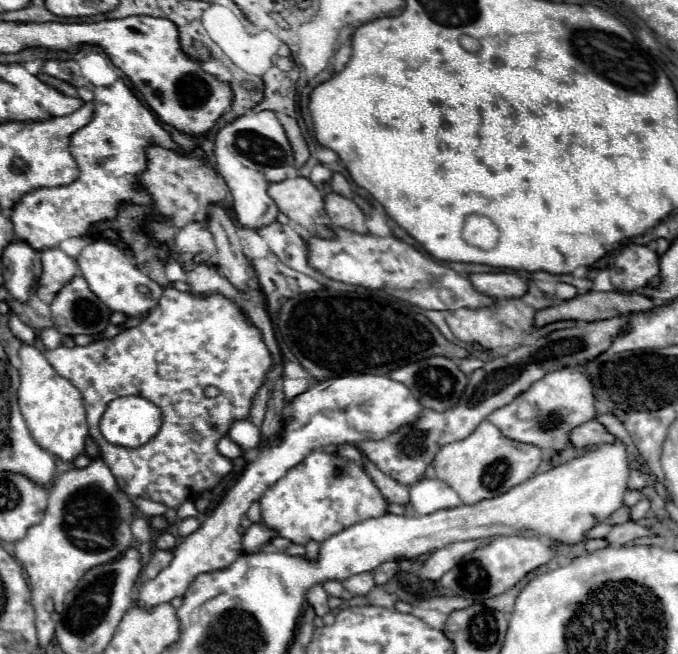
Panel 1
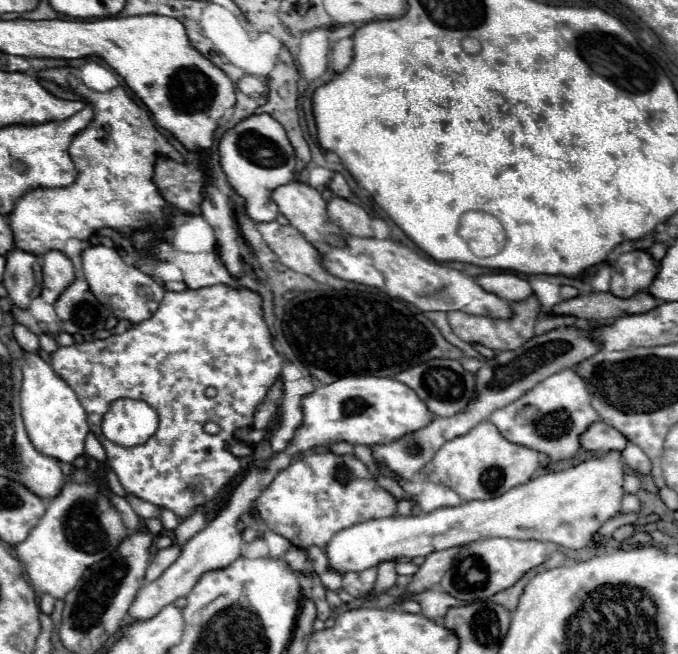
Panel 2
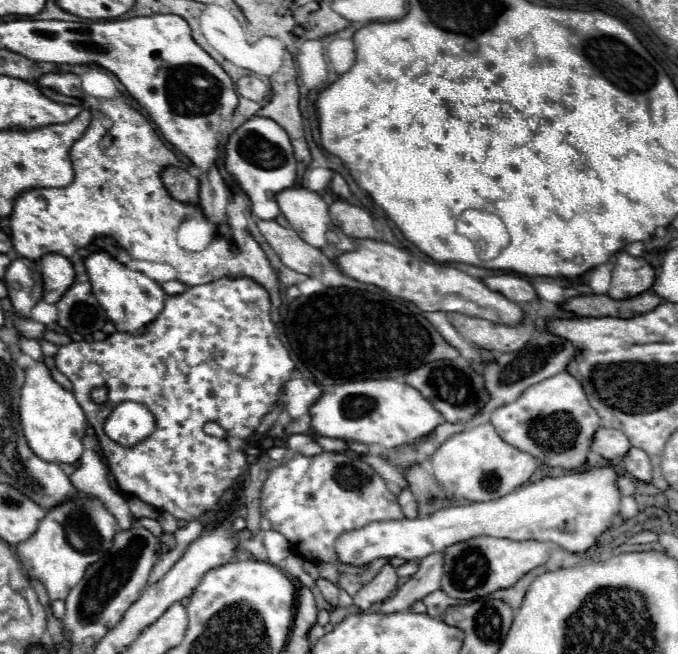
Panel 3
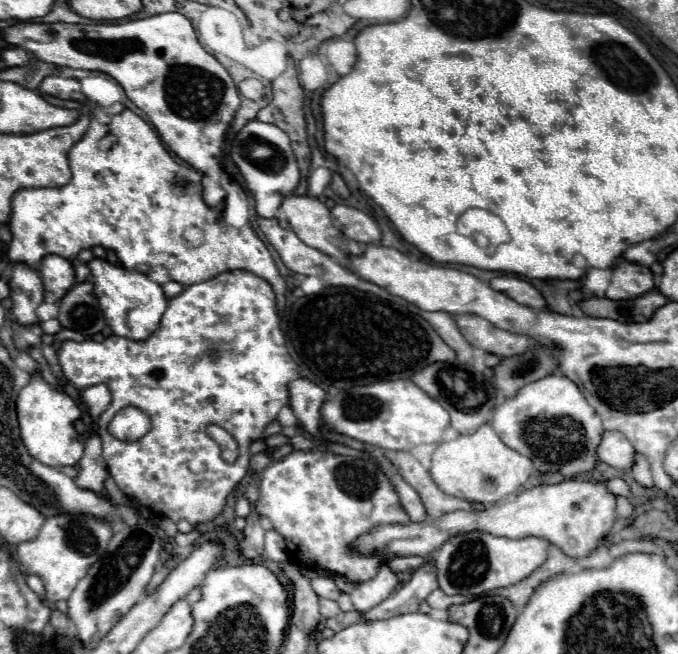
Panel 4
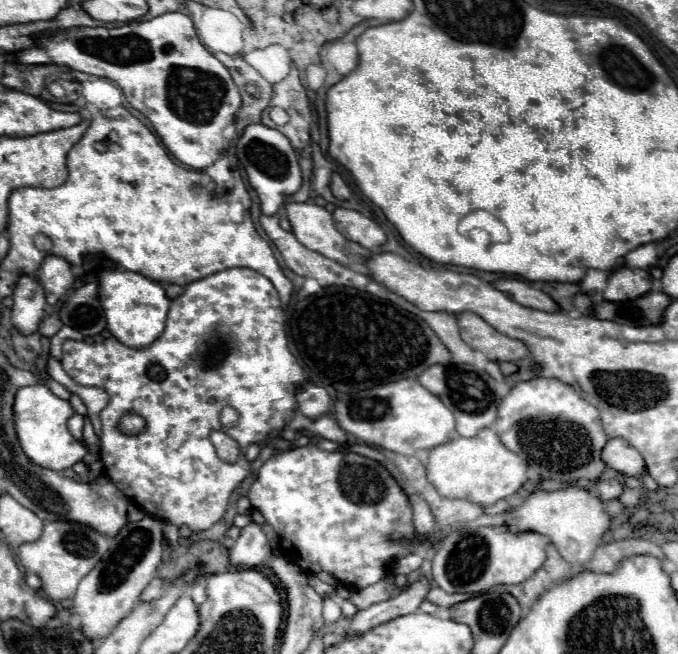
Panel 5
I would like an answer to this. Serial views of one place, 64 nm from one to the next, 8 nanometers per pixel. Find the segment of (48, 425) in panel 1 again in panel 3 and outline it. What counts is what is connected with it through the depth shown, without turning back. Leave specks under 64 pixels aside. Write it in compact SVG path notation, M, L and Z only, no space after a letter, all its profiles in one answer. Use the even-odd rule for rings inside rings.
M36 362L32 368L26 370L26 382L24 382L22 392L20 392L20 422L22 422L22 430L24 430L24 438L26 438L28 446L42 460L48 460L54 464L76 464L80 460L82 438L86 432L86 416L84 416L82 408L78 406L74 394L64 390L58 382L54 382L48 366L42 362Z

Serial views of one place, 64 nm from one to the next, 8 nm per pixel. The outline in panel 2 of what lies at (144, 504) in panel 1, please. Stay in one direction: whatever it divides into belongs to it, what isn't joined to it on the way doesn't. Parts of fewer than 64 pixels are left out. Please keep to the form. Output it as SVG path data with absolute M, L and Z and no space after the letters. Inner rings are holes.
M128 494L126 500L132 504L132 510L134 510L142 520L146 520L146 518L158 518L160 512L162 512L162 508L158 508L158 506L146 502L146 500L140 500L138 496L130 496L130 494Z

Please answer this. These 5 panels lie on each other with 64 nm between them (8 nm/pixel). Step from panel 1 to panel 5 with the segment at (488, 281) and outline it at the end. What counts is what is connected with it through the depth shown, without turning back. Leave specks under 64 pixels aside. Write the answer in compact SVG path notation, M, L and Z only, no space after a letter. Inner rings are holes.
M500 278L494 284L500 292L504 292L506 296L510 296L512 300L516 300L522 306L528 308L536 308L536 310L544 310L544 312L558 312L558 304L544 294L538 288L532 288L530 284L526 284L524 280L516 280L516 278Z

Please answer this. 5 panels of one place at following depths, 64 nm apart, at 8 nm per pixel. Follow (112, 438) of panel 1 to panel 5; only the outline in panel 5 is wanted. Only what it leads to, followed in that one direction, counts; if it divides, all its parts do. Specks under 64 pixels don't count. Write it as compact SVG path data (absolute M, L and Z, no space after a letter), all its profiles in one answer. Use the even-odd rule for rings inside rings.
M128 414L128 416L122 418L120 428L122 428L122 432L126 432L126 434L138 434L138 432L144 430L144 420L142 420L140 416L136 416L136 414Z

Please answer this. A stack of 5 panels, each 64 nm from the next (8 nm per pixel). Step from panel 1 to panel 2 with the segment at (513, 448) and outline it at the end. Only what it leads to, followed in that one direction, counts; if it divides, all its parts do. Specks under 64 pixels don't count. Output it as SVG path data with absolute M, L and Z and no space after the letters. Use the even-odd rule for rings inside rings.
M480 422L464 436L448 440L432 458L436 480L454 490L462 500L488 500L502 496L514 486L520 486L530 480L530 476L540 466L540 454L508 442L494 424Z

